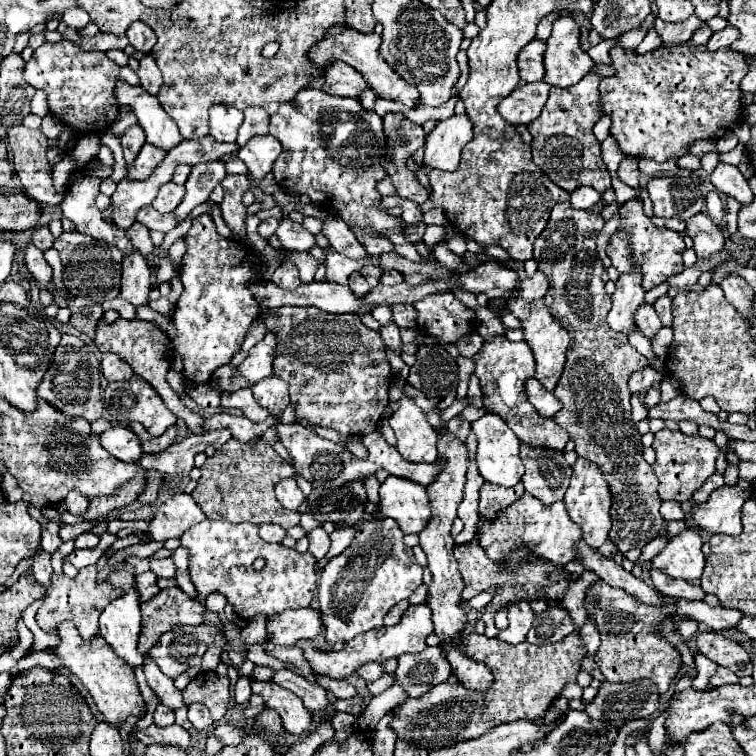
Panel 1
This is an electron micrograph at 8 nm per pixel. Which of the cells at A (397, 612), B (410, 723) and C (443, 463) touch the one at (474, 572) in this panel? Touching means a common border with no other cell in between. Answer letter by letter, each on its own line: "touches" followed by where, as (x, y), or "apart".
A: apart
B: touches (489, 636)
C: touches (458, 572)

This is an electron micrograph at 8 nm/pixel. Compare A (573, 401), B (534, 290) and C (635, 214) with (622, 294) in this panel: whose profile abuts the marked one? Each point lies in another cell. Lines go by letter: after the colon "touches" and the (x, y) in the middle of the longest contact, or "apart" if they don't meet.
A: touches (606, 318)
B: apart
C: touches (640, 272)

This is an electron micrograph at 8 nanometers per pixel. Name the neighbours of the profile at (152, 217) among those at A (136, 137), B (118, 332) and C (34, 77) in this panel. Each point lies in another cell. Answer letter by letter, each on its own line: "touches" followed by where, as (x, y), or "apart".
A: apart
B: apart
C: apart

